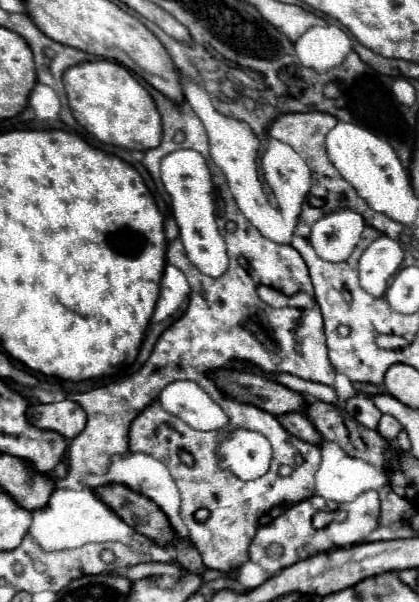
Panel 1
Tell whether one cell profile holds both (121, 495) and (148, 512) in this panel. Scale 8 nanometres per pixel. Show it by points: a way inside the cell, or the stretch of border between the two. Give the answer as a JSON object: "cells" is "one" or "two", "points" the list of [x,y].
{"cells":"one","points":[[146,506]]}

